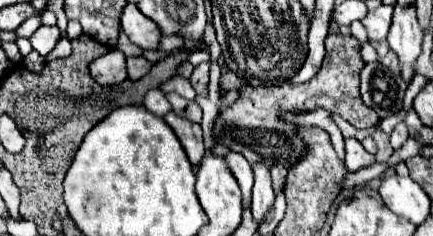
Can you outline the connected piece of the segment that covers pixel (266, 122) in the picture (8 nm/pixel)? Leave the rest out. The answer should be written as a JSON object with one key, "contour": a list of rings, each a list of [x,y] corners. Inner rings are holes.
{"contour":[[[331,34],[325,40],[325,60],[315,78],[305,84],[285,82],[281,86],[249,86],[245,84],[239,90],[239,98],[223,108],[213,124],[213,140],[233,152],[239,152],[247,158],[249,164],[265,162],[267,166],[283,164],[285,168],[293,166],[303,154],[305,146],[295,136],[295,128],[277,118],[279,110],[313,110],[325,108],[335,114],[345,116],[347,120],[355,120],[355,128],[371,128],[377,126],[379,116],[369,106],[363,106],[359,98],[359,72],[365,66],[359,54],[359,42],[351,36],[335,36]]]}

